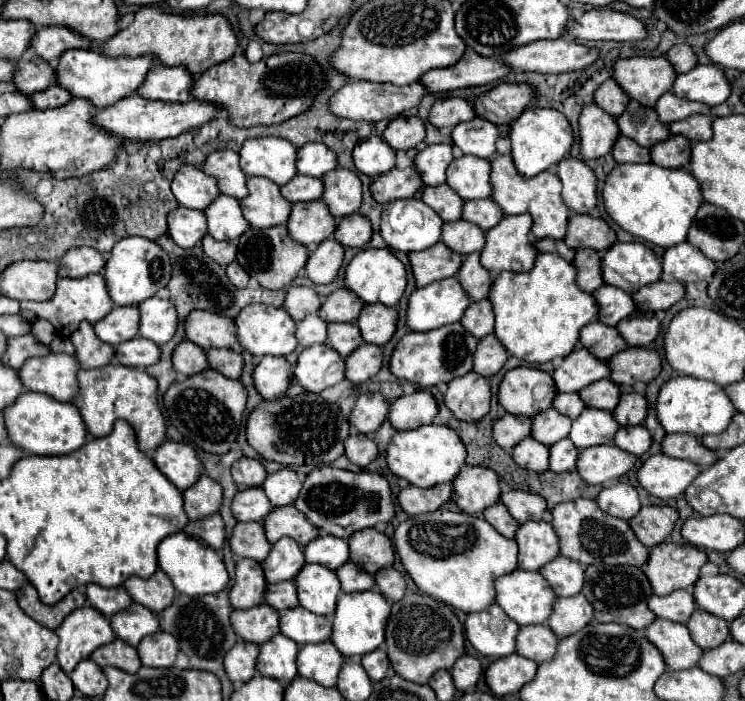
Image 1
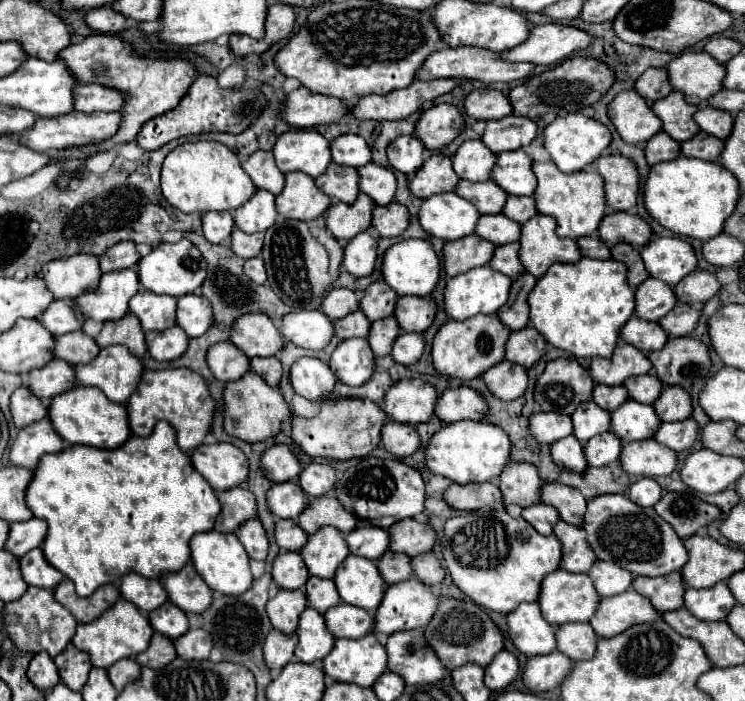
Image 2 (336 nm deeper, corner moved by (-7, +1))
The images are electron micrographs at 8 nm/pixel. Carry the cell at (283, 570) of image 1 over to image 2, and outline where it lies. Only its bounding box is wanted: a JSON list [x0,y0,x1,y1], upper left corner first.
[300,527,348,579]

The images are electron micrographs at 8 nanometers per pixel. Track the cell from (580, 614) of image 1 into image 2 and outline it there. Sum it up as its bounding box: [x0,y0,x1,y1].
[590,589,658,637]

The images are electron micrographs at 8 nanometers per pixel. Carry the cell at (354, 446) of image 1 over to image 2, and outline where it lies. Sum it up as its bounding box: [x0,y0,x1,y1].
[380,421,420,459]

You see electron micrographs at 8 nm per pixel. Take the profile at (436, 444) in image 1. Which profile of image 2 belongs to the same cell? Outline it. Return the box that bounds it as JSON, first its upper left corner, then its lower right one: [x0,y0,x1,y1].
[426,421,510,485]

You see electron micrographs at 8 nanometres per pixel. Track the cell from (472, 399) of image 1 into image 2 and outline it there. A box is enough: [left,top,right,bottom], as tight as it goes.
[482,361,528,401]

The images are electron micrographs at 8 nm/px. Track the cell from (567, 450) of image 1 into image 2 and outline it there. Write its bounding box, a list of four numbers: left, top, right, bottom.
[584,433,620,467]

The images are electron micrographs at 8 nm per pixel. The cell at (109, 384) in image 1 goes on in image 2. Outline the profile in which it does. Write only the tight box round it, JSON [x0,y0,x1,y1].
[126,369,216,453]

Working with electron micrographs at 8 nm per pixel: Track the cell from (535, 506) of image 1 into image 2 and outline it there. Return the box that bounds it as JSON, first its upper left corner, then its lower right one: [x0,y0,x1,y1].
[540,483,586,525]

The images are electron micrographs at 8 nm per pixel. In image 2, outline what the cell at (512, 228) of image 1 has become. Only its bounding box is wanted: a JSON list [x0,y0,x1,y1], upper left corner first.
[520,215,580,277]

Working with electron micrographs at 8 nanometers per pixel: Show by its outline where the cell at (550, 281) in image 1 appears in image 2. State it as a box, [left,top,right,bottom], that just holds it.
[528,257,634,359]

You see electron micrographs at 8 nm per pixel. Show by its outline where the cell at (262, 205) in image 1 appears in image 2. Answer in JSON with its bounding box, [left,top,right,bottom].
[276,173,330,221]

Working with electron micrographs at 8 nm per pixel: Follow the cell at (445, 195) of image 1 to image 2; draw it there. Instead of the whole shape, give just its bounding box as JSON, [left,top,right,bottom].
[454,181,506,213]

